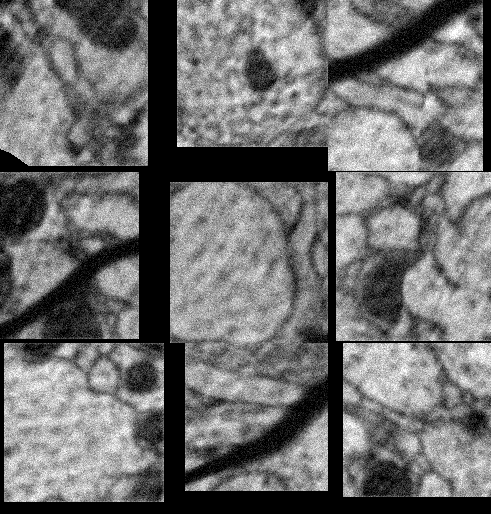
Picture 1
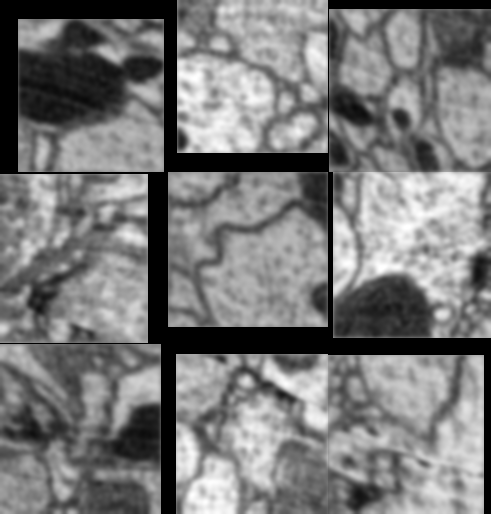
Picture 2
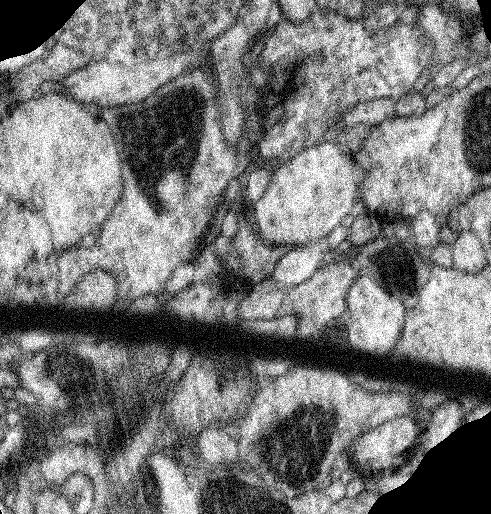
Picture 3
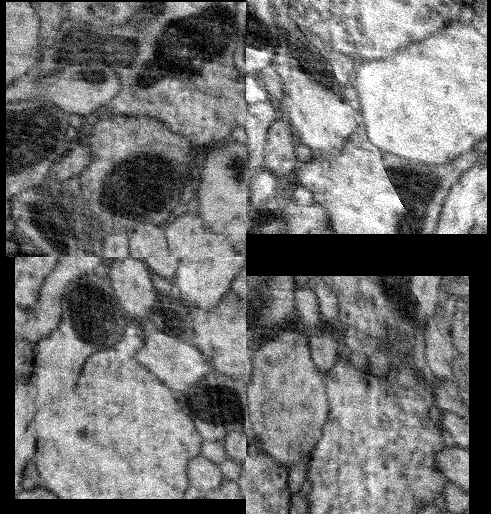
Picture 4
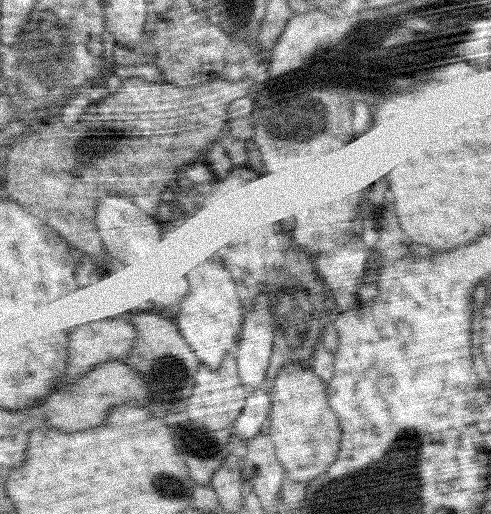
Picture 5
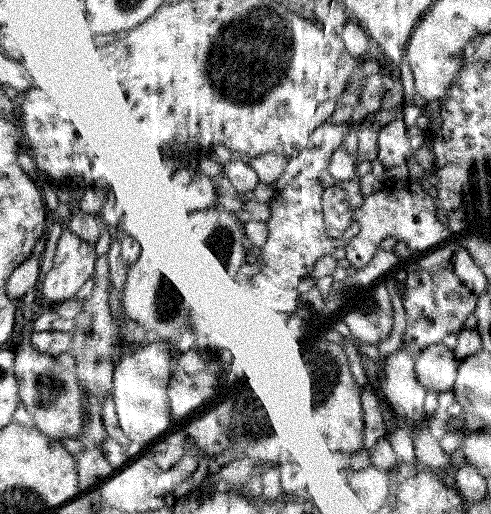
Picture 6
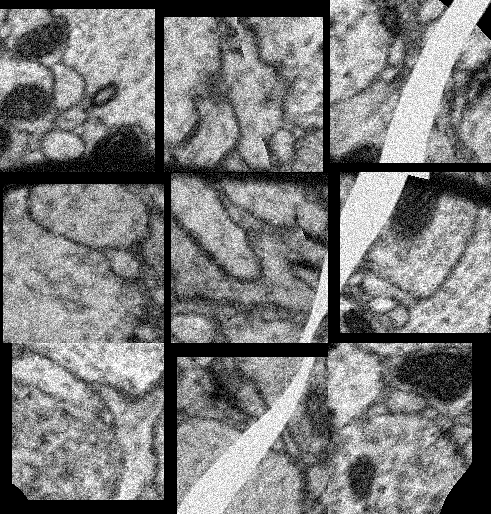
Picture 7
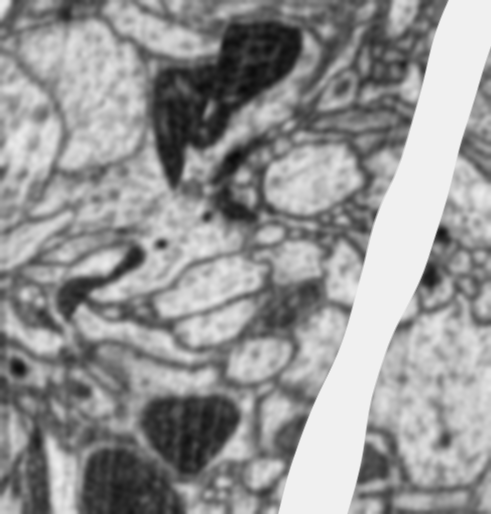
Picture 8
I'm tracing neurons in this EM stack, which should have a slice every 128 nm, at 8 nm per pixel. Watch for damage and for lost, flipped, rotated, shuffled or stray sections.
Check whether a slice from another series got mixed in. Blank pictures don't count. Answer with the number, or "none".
6

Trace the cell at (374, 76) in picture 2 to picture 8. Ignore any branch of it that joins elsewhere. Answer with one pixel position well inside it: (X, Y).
(297, 260)

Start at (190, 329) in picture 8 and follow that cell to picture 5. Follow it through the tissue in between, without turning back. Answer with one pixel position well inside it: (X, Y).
(129, 235)

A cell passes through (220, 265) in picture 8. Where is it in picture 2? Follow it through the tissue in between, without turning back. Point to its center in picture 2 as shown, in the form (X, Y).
(212, 505)

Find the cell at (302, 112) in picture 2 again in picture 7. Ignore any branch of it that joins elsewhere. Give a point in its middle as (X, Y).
(258, 93)

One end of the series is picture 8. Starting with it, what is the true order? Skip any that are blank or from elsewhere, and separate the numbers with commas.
8, 3, 4, 1, 7, 5, 2

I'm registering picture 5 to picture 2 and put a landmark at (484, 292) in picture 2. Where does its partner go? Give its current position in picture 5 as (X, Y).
(488, 490)

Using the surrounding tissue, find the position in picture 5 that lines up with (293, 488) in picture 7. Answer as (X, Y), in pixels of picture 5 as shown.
(392, 101)

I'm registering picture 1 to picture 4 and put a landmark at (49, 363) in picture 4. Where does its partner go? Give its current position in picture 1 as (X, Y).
(421, 305)

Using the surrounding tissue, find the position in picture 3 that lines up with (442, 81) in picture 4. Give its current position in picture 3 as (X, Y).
(34, 163)

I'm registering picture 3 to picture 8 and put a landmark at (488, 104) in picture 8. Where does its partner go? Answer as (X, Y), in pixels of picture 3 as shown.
(374, 54)

